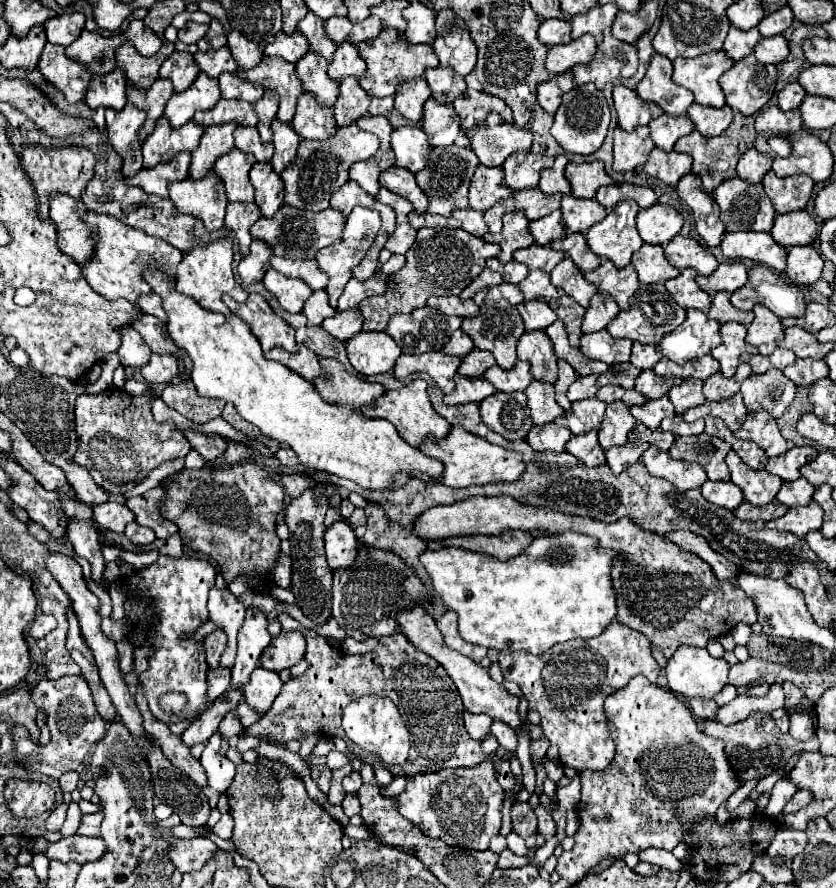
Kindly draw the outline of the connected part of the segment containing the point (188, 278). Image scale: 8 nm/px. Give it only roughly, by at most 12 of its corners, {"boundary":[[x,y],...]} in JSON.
{"boundary":[[232,240],[194,246],[182,256],[176,290],[230,316],[222,294],[246,292],[234,280]]}

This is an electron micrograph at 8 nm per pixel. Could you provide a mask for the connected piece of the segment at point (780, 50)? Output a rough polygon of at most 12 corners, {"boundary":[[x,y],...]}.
{"boundary":[[784,36],[762,38],[754,54],[762,64],[786,60],[790,48]]}

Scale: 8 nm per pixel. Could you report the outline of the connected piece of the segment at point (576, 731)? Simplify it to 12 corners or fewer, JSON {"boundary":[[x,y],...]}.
{"boundary":[[644,634],[500,652],[560,762],[614,758],[604,700],[660,666]]}

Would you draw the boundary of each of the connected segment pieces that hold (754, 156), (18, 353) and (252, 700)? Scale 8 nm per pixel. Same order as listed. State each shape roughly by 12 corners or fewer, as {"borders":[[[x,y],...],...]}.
{"borders":[[[748,148],[738,162],[738,176],[760,182],[772,158]],[[19,347],[10,352],[11,363],[28,367],[28,355]],[[258,666],[244,686],[244,702],[264,716],[282,682]]]}

